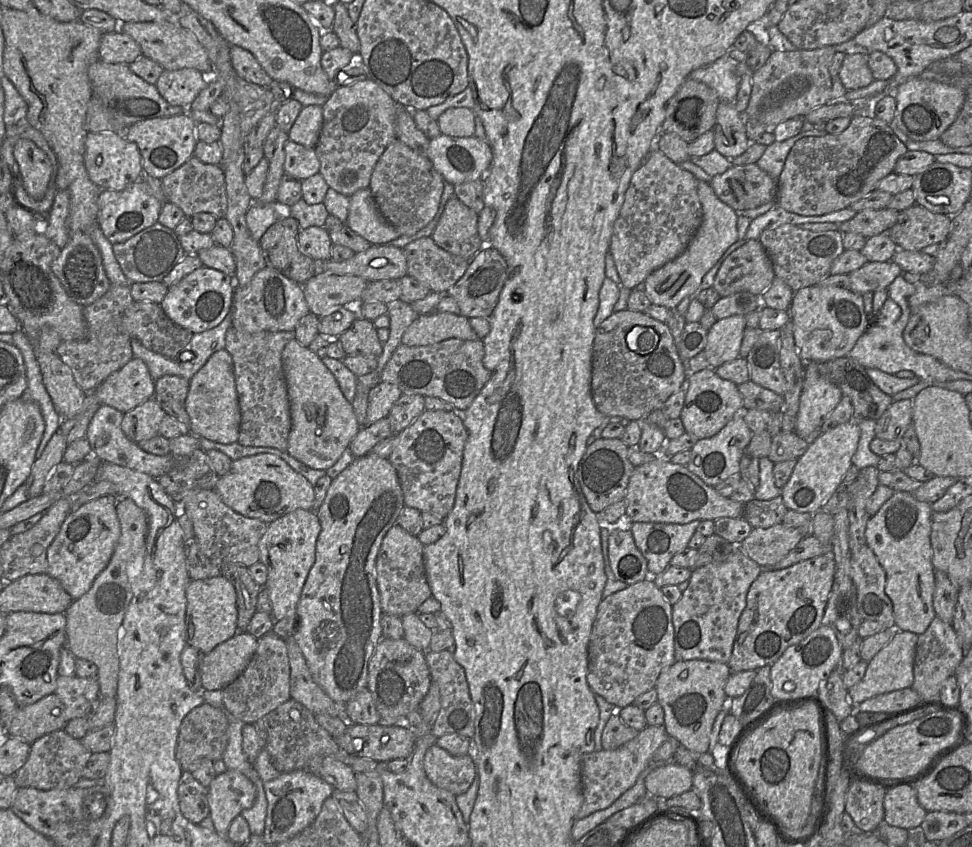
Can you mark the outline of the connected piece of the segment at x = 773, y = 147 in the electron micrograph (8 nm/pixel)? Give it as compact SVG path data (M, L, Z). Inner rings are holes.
M803 129L798 135L784 141L774 141L766 147L765 152L759 159L758 166L762 168L776 182L784 168L788 153L793 145L806 136L822 136L828 133L821 129Z

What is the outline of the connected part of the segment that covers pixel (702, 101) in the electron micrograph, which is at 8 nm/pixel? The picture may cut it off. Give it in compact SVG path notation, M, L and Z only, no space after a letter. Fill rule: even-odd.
M686 78L666 108L662 132L674 133L687 144L714 130L720 99L708 85Z

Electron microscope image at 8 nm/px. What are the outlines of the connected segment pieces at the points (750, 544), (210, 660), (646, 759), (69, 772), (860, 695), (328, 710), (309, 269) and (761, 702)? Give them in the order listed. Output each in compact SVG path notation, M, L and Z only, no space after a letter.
M779 523L768 528L753 528L737 546L761 567L770 567L782 560L802 538L797 528Z
M247 631L218 644L201 658L201 685L204 690L224 690L247 667L260 638Z
M647 725L638 735L614 750L594 750L581 758L583 803L577 819L610 806L631 788L639 775L649 766L660 746L670 737L665 725Z
M63 729L50 732L35 740L25 764L15 773L18 788L32 787L39 790L63 789L72 787L82 777L92 753L81 742Z
M897 630L888 644L868 663L866 673L862 680L848 689L851 706L857 707L863 701L882 693L912 687L914 682L914 661L917 641L917 634Z
M294 637L284 639L290 664L290 697L314 715L327 714L347 719L346 703L332 700L314 681L305 657Z
M282 214L259 240L268 266L298 284L304 284L318 272L319 263L299 250L301 228L290 214Z
M770 665L759 668L747 691L742 696L733 698L728 714L736 716L744 726L752 723L774 704L770 669Z

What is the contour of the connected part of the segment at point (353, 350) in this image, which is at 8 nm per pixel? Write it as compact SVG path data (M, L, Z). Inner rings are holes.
M358 316L338 338L346 355L378 357L383 343L377 335L373 321Z

